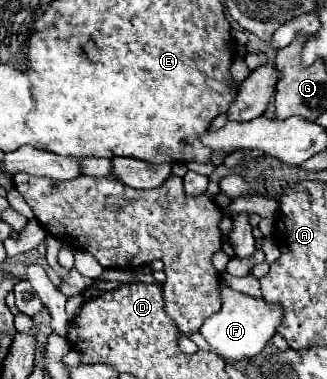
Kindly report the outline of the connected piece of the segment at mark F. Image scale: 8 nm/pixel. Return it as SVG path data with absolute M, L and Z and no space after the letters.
M225 281L219 285L221 295L221 309L211 315L201 327L201 335L207 339L207 343L225 359L225 361L243 361L259 355L267 341L275 335L277 327L281 325L283 307L279 303L265 303L265 299L255 299L243 293L237 293L227 287Z

